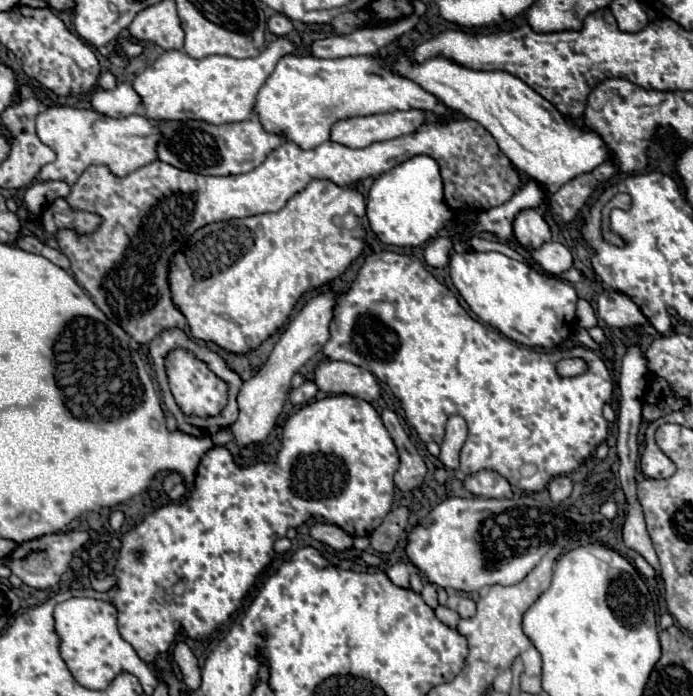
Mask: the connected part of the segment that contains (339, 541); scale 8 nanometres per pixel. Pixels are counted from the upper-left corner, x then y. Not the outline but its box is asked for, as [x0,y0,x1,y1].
[310,524,354,550]

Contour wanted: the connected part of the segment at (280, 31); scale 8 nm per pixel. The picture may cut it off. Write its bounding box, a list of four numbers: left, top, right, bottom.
[268,14,294,36]

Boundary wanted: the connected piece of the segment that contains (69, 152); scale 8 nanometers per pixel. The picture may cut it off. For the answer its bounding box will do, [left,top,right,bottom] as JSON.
[36,106,160,186]

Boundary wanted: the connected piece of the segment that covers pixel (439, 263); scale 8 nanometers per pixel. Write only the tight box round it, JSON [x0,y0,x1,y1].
[424,236,454,268]

